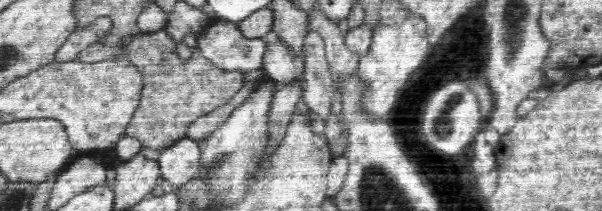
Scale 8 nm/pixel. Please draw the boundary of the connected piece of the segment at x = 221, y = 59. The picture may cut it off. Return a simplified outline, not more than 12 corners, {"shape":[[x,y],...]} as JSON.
{"shape":[[215,19],[197,48],[223,70],[262,68],[266,44]]}

